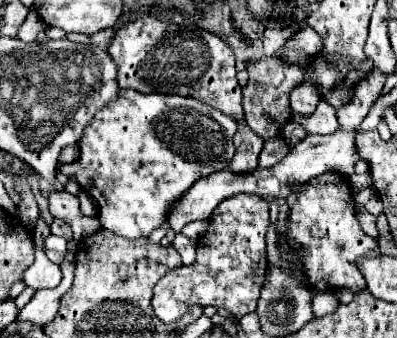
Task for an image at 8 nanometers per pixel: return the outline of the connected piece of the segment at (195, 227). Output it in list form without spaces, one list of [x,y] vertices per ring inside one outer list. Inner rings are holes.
[[[194,221],[187,224],[181,231],[186,237],[198,240],[200,239],[207,231],[209,221]]]

